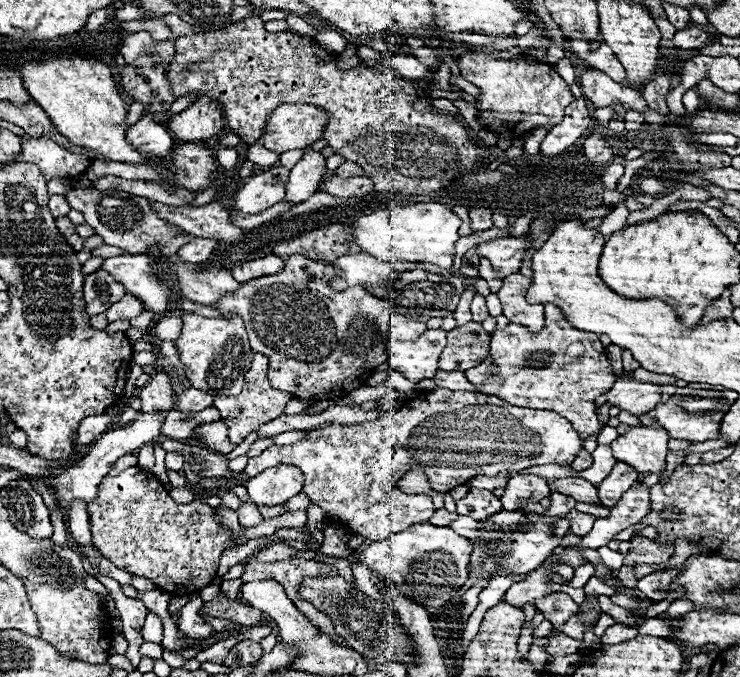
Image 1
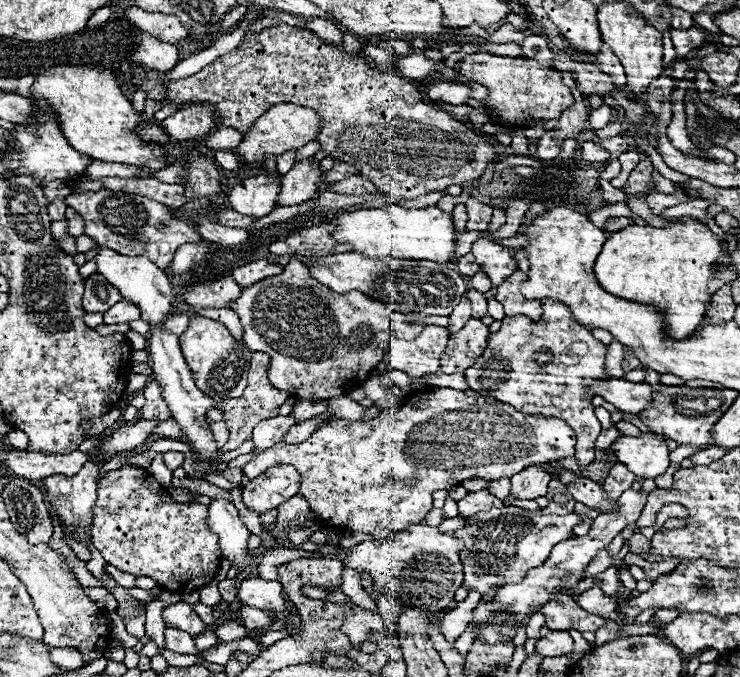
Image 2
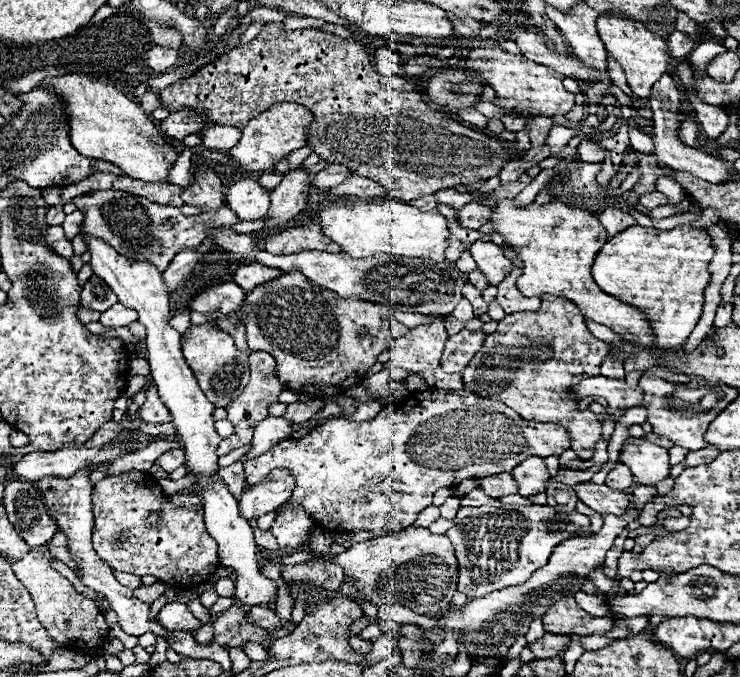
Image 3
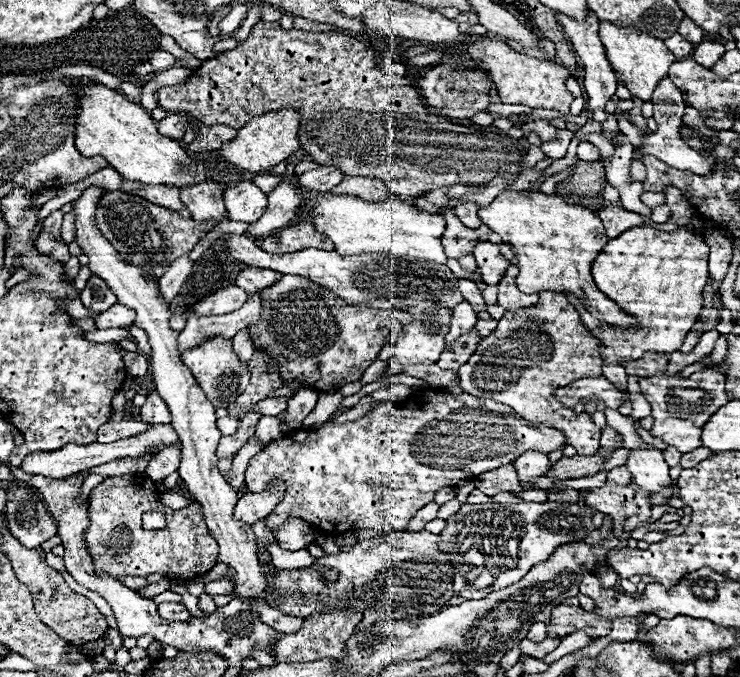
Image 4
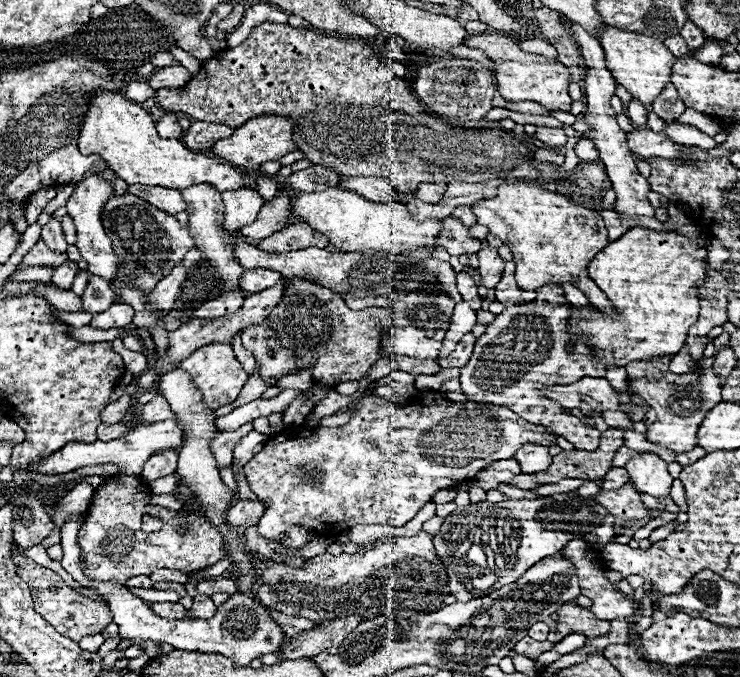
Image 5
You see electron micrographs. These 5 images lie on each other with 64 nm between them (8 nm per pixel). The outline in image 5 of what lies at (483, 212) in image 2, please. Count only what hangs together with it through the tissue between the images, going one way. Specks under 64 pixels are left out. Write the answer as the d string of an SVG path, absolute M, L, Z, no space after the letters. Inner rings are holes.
M458 206L452 210L452 216L462 220L466 226L474 226L476 224L476 216L472 212L472 206Z

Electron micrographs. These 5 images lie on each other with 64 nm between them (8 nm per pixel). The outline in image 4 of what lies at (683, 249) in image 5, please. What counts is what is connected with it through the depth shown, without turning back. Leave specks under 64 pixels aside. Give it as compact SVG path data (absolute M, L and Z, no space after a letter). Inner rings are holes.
M634 226L604 246L592 264L594 282L640 322L636 330L602 326L598 334L594 332L602 342L604 362L628 364L642 358L644 352L680 350L702 310L702 290L708 282L708 254L706 240L686 228L662 232L648 226Z

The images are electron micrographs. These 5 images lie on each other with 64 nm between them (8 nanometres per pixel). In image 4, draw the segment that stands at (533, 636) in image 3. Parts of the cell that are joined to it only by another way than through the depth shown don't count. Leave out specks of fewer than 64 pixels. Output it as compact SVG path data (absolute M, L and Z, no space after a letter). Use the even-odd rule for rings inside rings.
M534 622L534 624L530 626L526 638L528 638L528 640L534 640L534 642L544 640L544 638L546 638L546 624L544 624L544 622Z

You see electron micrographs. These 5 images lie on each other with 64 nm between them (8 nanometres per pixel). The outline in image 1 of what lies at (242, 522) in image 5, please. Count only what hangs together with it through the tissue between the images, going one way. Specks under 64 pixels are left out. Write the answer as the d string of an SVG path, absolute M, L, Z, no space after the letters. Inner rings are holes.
M282 464L278 468L270 468L250 478L248 496L256 506L274 506L284 504L304 488L304 476L298 468Z

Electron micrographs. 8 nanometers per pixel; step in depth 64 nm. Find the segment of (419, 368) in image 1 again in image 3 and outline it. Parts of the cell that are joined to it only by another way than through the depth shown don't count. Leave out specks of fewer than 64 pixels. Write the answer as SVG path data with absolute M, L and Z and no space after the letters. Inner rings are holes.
M444 318L412 328L408 336L394 340L390 348L390 364L404 368L410 374L438 368L446 340Z

